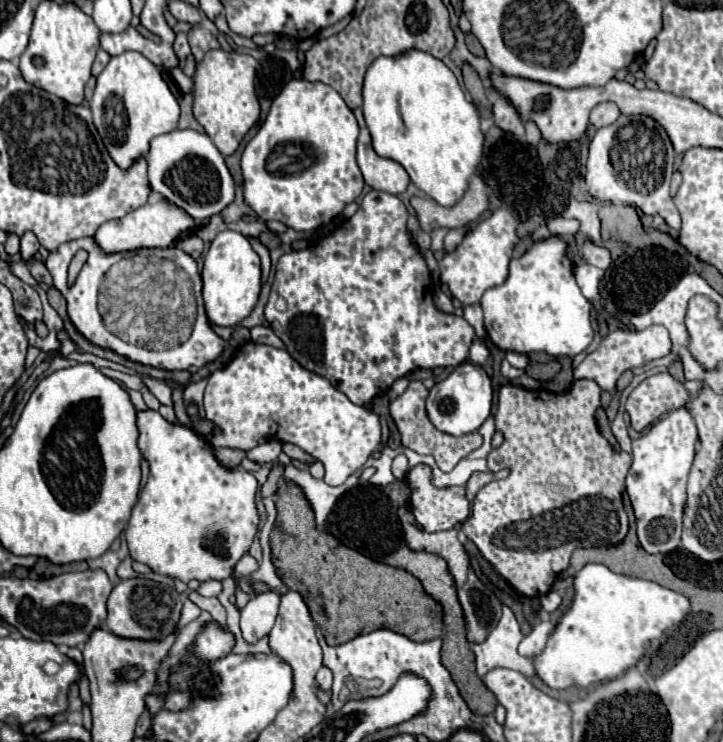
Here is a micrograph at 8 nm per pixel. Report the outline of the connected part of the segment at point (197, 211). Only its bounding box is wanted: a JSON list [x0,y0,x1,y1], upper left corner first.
[146,130,236,222]

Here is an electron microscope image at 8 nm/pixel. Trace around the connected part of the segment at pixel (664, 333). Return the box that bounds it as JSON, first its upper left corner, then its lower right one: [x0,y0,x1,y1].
[574,327,670,392]

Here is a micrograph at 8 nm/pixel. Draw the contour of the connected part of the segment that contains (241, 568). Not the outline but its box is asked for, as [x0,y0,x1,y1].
[234,554,258,576]

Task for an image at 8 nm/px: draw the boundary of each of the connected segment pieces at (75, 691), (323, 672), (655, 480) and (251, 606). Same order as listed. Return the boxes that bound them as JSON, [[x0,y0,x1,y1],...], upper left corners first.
[[68,683,83,711],[316,668,333,692],[626,410,696,554],[240,592,280,644]]

